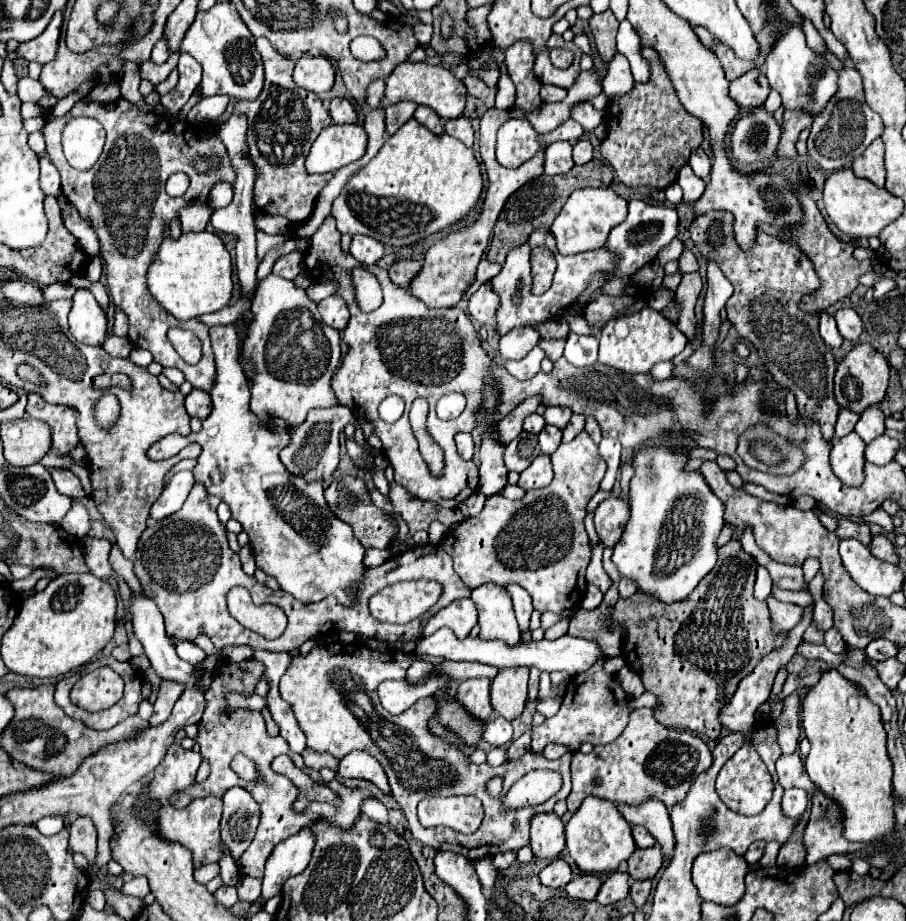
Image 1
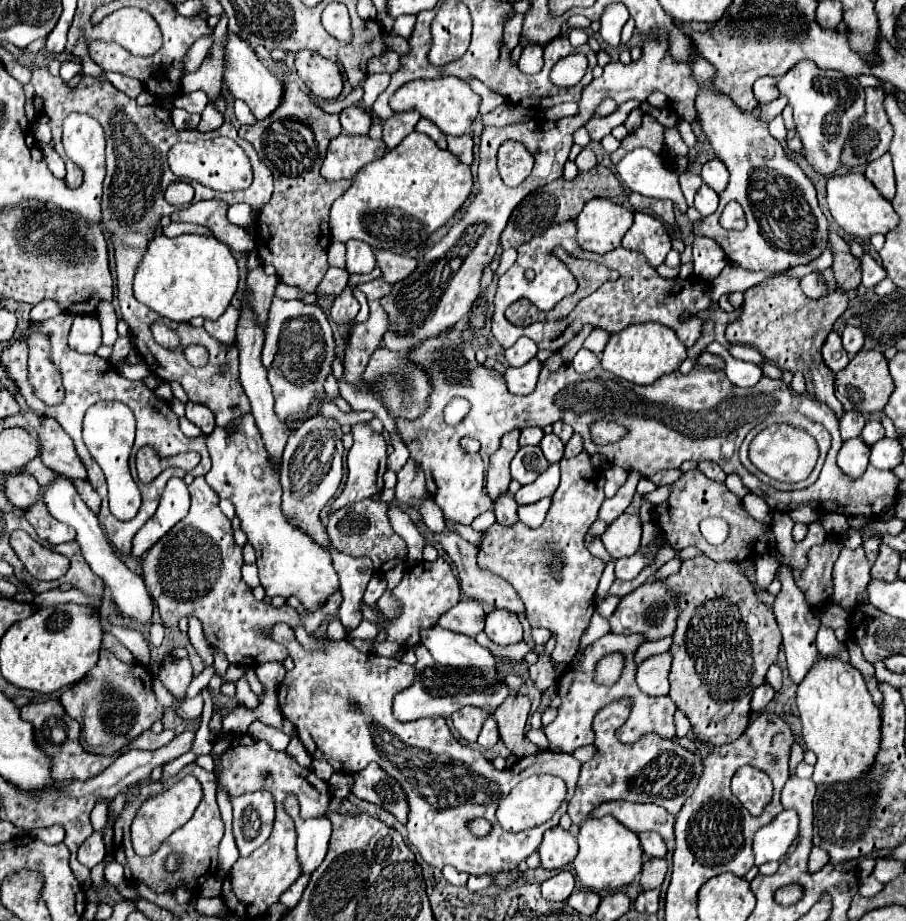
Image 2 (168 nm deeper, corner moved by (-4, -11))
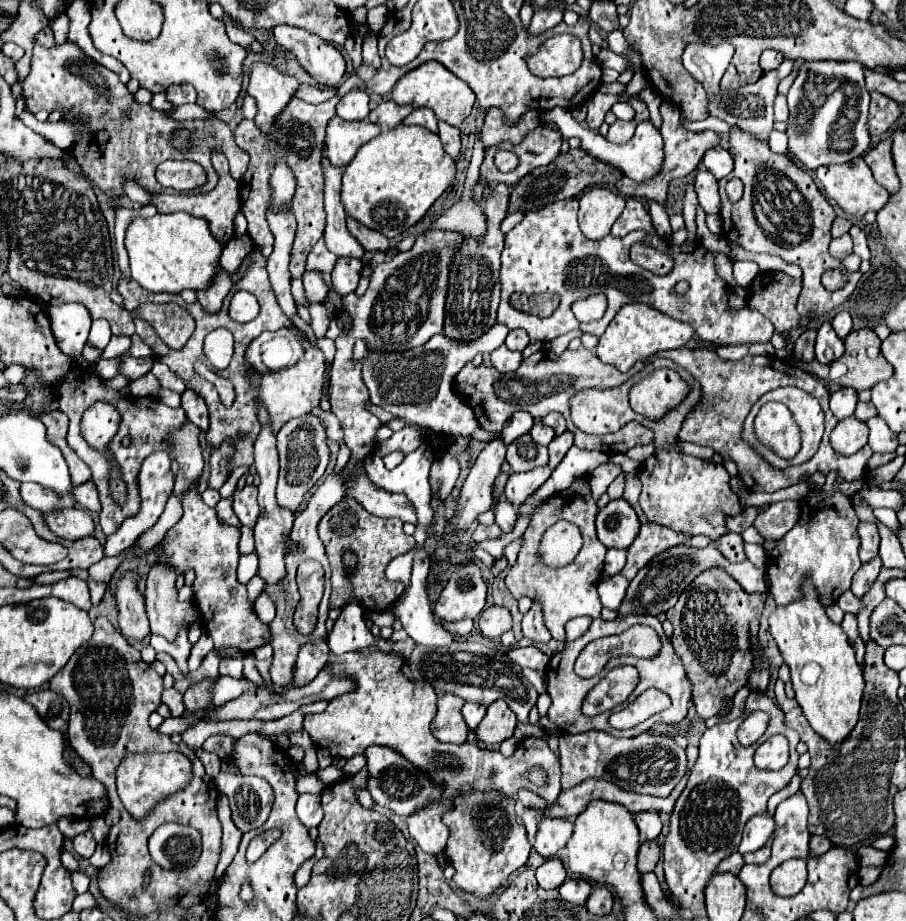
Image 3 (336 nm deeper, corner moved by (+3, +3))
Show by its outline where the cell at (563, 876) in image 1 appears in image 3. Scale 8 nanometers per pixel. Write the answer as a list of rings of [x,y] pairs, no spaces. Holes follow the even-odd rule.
[[[547,859],[539,869],[537,869],[537,883],[543,889],[557,889],[565,881],[565,867],[559,859]]]

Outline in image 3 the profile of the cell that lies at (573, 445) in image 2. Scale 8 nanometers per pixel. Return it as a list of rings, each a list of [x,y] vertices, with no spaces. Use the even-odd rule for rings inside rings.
[[[565,431],[563,435],[555,437],[551,443],[549,443],[549,467],[555,469],[561,459],[565,457],[565,453],[571,449],[573,445],[573,433],[571,431]]]

